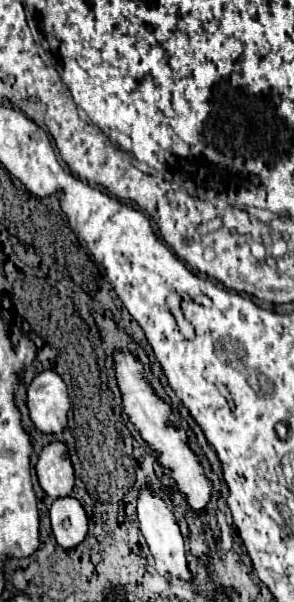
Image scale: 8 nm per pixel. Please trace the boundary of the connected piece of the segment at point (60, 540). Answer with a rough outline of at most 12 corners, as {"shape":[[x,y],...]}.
{"shape":[[55,499],[53,535],[69,551],[87,535],[87,515],[77,499]]}

